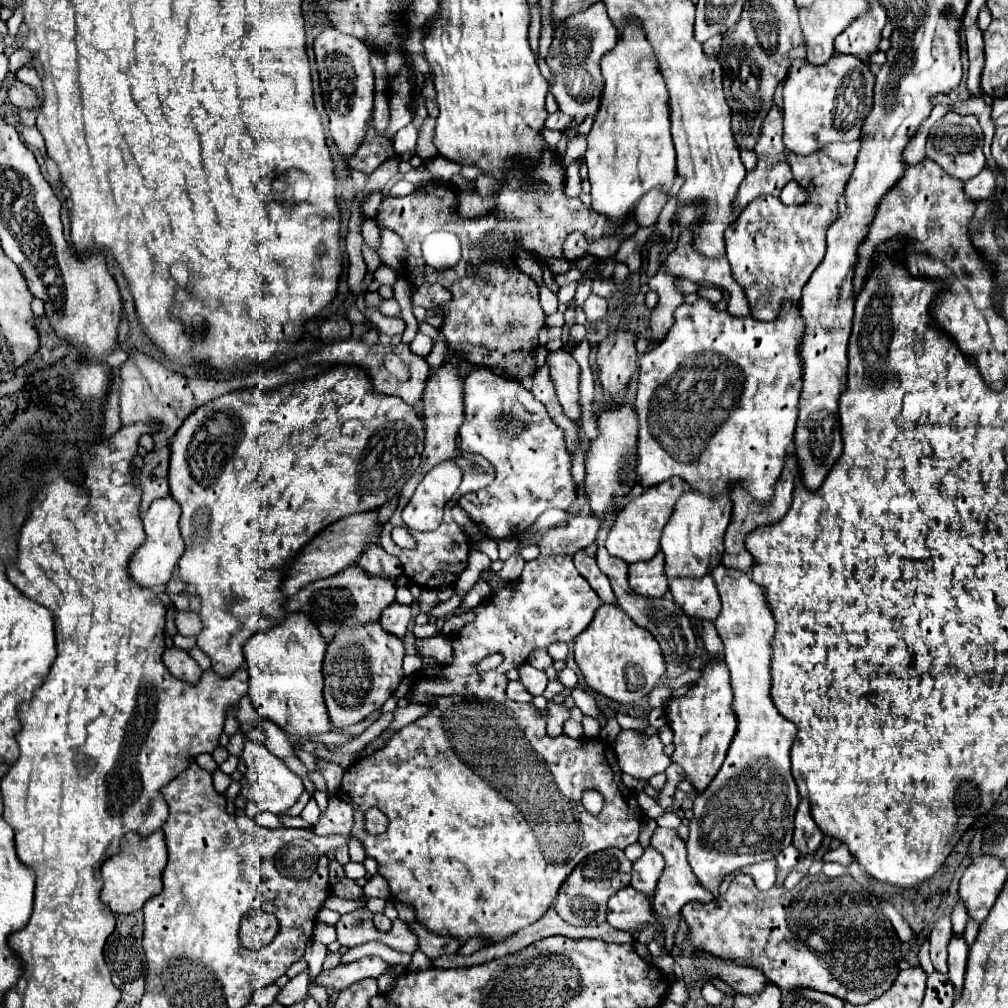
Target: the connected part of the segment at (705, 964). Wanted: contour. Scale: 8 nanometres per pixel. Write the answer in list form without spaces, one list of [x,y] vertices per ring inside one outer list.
[[[702,955],[696,957],[696,967],[706,969],[710,975],[720,977],[722,981],[730,983],[736,993],[744,993],[744,995],[752,995],[752,993],[760,993],[760,989],[764,989],[764,985],[768,985],[770,981],[764,977],[764,973],[760,973],[758,969],[752,967],[740,967],[732,961],[724,961],[724,959],[716,959],[712,955]]]

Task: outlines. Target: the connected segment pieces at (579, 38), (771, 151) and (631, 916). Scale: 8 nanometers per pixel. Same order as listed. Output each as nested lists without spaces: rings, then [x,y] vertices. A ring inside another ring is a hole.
[[[598,1],[590,5],[586,11],[568,17],[556,31],[554,43],[550,47],[550,55],[546,63],[552,71],[552,95],[562,113],[572,117],[594,117],[596,109],[600,109],[600,97],[604,91],[604,77],[600,73],[600,59],[614,49],[618,41],[616,27],[606,15],[604,3]]]
[[[772,105],[772,109],[768,111],[768,117],[764,119],[764,125],[760,129],[760,137],[758,137],[758,143],[756,143],[754,153],[758,157],[756,169],[750,171],[750,173],[746,173],[746,177],[740,183],[740,189],[736,193],[736,209],[738,211],[742,211],[748,203],[752,203],[760,195],[774,195],[774,197],[778,197],[780,195],[780,189],[788,181],[792,181],[792,171],[790,171],[788,159],[784,155],[784,143],[782,143],[782,113],[780,113],[780,107],[778,105]]]
[[[634,887],[620,889],[610,901],[608,901],[608,923],[614,929],[636,933],[636,925],[652,923],[652,903],[648,895],[638,893]]]

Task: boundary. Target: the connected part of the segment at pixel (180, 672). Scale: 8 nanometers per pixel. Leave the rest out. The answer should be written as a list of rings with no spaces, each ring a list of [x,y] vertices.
[[[170,647],[164,653],[164,665],[168,667],[168,671],[188,683],[196,683],[202,675],[202,669],[198,667],[198,663],[188,655],[188,651],[178,649],[178,647]]]

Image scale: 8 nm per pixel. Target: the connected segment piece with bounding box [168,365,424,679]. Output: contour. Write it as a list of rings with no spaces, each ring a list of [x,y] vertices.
[[[338,365],[330,369],[328,373],[294,383],[294,385],[284,385],[282,389],[274,391],[272,395],[262,395],[260,389],[252,391],[232,391],[226,393],[202,407],[198,407],[178,429],[174,439],[170,441],[170,495],[174,501],[180,503],[182,507],[182,517],[180,517],[180,531],[182,539],[186,543],[186,551],[178,563],[178,579],[184,583],[192,585],[196,591],[196,597],[200,601],[200,621],[202,621],[202,631],[198,635],[198,647],[210,657],[212,669],[220,677],[230,677],[234,671],[244,667],[244,643],[258,631],[270,629],[270,625],[278,625],[286,611],[288,597],[280,593],[280,581],[284,581],[284,569],[288,569],[288,561],[300,553],[302,545],[312,541],[324,525],[332,525],[332,521],[338,521],[340,517],[348,517],[354,513],[364,513],[364,511],[374,511],[380,505],[386,503],[386,499],[398,495],[404,487],[404,483],[416,473],[420,465],[420,453],[424,449],[424,425],[422,419],[414,413],[410,405],[400,401],[400,397],[388,397],[388,395],[378,395],[372,391],[366,375],[360,369],[352,369],[346,365]]]

